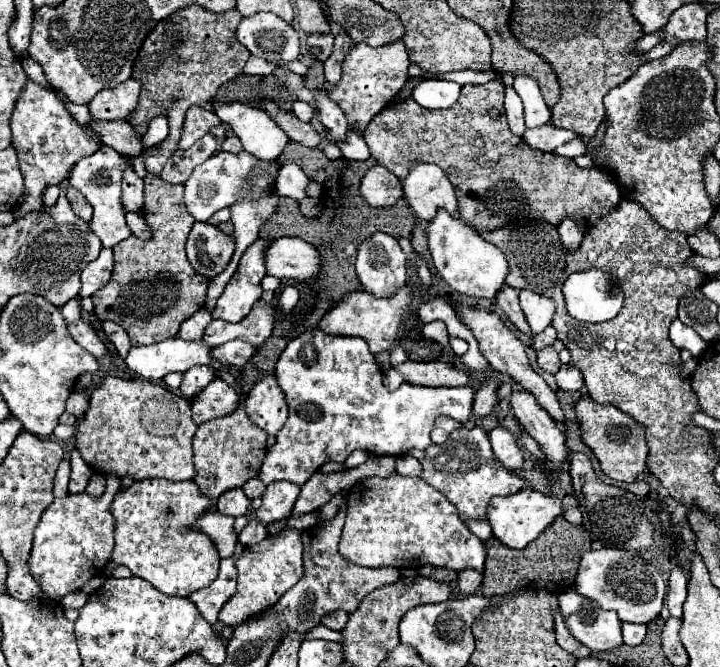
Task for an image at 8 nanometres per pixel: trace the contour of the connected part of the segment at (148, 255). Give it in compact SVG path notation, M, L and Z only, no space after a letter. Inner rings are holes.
M158 175L144 177L144 219L152 229L150 241L128 237L114 247L112 277L92 295L94 315L100 321L118 323L130 337L132 345L152 345L178 335L180 323L204 307L208 281L198 275L186 259L186 237L194 225L194 217L184 205L184 187L168 185Z

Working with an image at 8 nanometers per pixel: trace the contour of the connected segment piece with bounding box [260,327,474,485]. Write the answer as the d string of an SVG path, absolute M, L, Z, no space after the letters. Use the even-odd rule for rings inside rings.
M322 329L306 331L300 337L292 339L288 347L276 361L276 381L286 395L290 407L290 417L286 419L282 431L276 435L276 445L266 451L260 479L270 485L274 481L306 483L310 475L328 461L344 463L354 449L374 451L380 455L400 457L410 449L426 449L430 445L430 431L438 415L448 415L460 423L466 423L474 417L472 387L418 387L402 383L398 391L388 391L382 385L382 371L378 369L374 355L368 349L368 343L362 337L344 337L328 335Z

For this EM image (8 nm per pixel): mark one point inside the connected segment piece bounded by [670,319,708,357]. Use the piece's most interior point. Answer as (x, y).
(684, 337)

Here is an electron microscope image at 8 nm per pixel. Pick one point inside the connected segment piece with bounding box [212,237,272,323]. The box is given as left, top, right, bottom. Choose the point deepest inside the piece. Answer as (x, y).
(243, 291)

